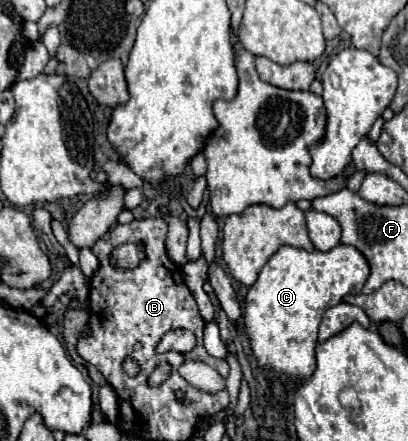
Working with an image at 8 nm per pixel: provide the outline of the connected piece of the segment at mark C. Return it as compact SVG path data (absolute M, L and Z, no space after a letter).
M338 244L328 252L280 246L246 294L244 324L258 364L270 372L306 380L314 372L314 348L324 312L346 294L360 294L368 274L368 260L348 244Z

